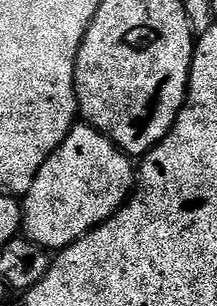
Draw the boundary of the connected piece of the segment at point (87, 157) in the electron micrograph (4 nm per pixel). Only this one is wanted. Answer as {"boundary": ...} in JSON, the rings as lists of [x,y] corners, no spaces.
{"boundary":[[[83,122],[77,123],[68,137],[46,158],[42,170],[34,178],[22,196],[22,232],[27,239],[41,244],[49,250],[68,248],[81,240],[87,232],[94,231],[99,224],[106,222],[126,203],[134,191],[138,179],[133,157],[124,153],[111,138],[103,136],[97,128]]]}

